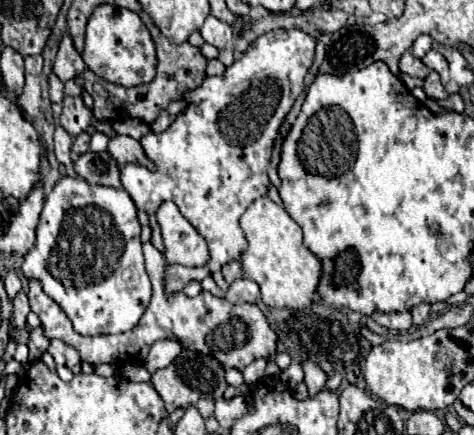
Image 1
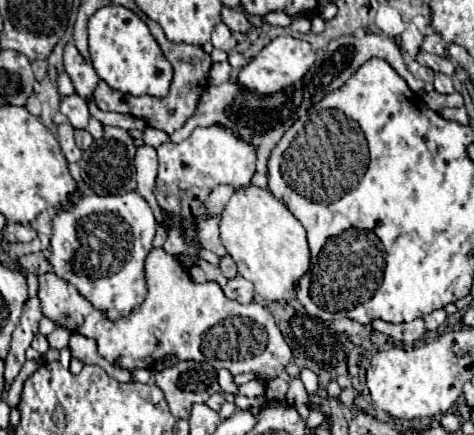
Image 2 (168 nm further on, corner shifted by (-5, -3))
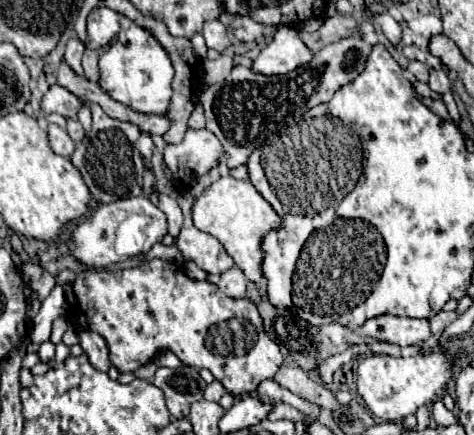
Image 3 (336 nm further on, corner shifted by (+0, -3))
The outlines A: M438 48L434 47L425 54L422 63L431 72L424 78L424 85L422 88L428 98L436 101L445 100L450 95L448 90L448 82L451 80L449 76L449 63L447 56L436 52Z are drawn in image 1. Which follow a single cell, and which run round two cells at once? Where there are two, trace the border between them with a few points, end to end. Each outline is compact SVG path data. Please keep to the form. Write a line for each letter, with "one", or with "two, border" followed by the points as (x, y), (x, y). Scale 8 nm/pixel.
A: two, border (431, 71), (434, 70), (438, 74), (440, 82), (447, 88)

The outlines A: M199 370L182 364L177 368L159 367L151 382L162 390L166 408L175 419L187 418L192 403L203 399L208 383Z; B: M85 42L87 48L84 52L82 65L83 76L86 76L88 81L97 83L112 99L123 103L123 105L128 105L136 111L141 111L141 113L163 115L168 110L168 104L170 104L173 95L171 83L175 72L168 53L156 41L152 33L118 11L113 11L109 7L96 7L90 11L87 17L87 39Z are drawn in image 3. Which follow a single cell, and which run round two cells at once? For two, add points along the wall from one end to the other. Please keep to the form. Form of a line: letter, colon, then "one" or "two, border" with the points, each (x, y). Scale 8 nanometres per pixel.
A: one
B: two, border (87, 48), (94, 49), (98, 53), (97, 67), (99, 78), (97, 82)

